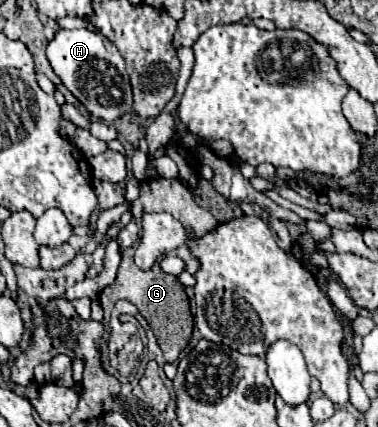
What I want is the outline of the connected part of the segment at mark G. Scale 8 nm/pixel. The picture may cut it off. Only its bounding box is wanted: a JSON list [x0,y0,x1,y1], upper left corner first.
[100,239,194,363]

